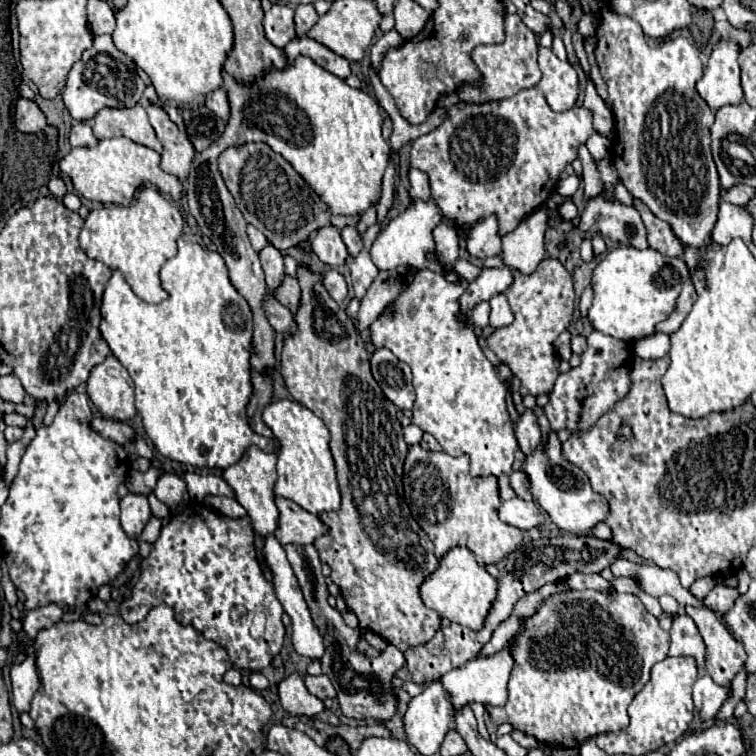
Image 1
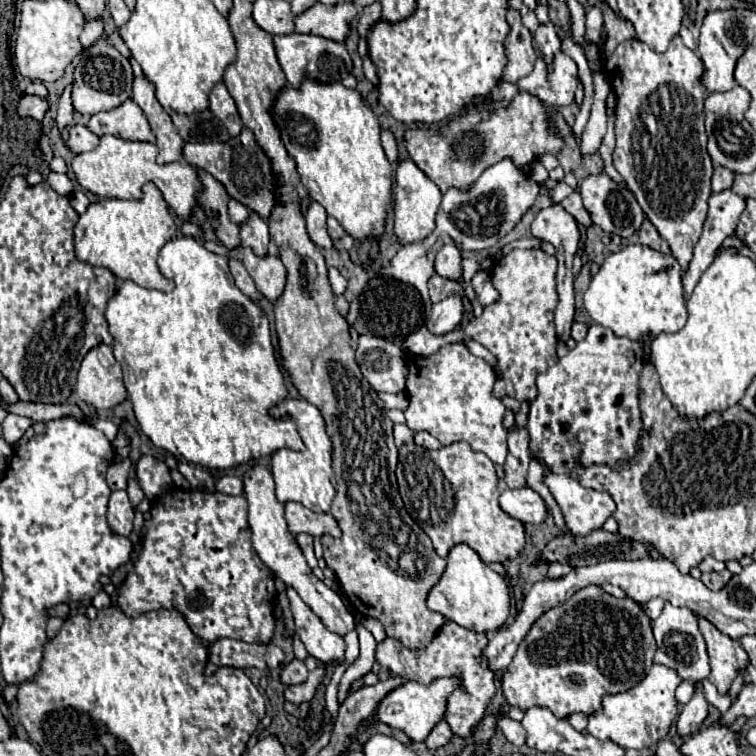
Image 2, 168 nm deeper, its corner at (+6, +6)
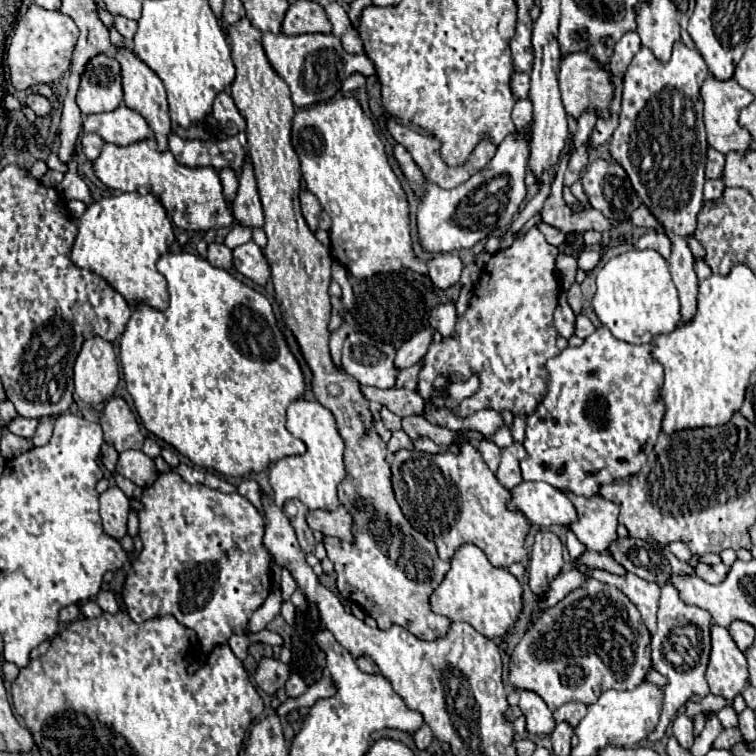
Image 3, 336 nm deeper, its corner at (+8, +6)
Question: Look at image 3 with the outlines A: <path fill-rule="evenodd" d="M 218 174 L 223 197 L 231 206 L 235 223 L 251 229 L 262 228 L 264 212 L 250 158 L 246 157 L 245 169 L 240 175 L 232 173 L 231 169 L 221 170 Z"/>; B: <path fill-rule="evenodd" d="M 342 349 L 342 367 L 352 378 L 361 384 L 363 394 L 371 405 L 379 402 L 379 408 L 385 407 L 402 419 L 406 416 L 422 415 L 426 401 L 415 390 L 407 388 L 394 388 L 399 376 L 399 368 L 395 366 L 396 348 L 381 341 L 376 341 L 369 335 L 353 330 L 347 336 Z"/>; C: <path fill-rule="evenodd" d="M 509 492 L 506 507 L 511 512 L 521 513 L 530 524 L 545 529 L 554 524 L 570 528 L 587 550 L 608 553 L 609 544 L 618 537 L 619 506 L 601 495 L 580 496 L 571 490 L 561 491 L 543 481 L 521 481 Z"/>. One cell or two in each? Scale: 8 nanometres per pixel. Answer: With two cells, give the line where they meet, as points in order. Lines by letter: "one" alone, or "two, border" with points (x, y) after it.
A: two, border (237, 176), (238, 187), (231, 205)
B: two, border (362, 387), (369, 385), (380, 388), (393, 388)
C: two, border (563, 491), (576, 513), (574, 520), (567, 526)

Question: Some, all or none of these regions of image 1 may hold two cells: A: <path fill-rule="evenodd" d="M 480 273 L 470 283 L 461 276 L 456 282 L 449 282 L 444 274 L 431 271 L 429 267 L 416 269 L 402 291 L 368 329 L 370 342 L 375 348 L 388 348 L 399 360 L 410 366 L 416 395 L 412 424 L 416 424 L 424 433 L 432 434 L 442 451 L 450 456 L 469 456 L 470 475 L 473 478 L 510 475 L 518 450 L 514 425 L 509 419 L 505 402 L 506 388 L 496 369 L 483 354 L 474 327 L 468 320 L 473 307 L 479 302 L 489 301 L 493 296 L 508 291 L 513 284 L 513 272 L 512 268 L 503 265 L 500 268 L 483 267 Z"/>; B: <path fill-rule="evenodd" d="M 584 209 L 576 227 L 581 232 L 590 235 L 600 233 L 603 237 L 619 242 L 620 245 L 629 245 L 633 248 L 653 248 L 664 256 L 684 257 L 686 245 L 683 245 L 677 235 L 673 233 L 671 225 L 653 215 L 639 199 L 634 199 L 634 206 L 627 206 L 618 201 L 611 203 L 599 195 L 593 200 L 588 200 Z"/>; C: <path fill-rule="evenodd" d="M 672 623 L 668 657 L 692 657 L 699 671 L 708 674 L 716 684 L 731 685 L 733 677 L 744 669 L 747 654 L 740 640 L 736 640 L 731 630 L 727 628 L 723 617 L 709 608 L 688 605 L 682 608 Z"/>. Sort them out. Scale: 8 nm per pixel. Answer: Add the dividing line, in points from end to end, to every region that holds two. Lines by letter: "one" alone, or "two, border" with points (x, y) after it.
A: two, border (470, 283), (458, 300), (460, 308), (458, 316), (463, 320), (467, 320)
B: two, border (634, 206), (645, 228), (648, 246)
C: two, border (681, 611), (692, 620), (704, 643), (703, 671)

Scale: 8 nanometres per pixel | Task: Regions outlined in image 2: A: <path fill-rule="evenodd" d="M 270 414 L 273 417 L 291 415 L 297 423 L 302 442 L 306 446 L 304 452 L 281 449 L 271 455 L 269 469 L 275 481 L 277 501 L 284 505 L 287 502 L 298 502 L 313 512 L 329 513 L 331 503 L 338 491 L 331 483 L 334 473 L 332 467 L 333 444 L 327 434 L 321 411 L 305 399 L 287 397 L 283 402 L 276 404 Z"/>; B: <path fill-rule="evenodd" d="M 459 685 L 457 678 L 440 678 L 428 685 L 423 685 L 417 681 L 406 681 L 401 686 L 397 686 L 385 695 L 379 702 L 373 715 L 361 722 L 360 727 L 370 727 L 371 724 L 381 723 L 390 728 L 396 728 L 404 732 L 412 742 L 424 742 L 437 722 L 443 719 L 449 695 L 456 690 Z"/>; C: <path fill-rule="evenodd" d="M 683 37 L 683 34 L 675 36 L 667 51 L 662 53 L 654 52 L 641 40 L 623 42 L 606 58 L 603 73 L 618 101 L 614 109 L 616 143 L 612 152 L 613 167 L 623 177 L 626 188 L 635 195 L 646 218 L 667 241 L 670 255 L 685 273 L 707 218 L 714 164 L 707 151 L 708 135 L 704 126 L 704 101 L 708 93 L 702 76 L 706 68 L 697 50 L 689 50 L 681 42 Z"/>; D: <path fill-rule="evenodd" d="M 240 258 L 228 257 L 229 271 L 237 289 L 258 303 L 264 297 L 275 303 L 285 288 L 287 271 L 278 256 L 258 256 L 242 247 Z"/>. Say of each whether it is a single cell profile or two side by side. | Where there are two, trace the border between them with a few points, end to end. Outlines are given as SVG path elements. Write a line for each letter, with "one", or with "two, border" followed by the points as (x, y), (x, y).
A: one
B: one
C: one
D: two, border (240, 257), (244, 268), (262, 296)

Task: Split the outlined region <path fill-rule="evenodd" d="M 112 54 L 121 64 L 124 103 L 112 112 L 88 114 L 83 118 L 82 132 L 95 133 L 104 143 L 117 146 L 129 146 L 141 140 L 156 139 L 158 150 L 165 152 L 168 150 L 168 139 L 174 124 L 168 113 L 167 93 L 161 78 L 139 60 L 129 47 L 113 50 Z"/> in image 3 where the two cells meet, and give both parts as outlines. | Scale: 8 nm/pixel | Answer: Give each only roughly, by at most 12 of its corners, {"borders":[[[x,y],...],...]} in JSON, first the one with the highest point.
{"borders":[[[129,47],[121,64],[124,104],[168,150],[174,124],[161,78]],[[124,103],[88,114],[82,132],[117,146],[154,139],[145,118]]]}

